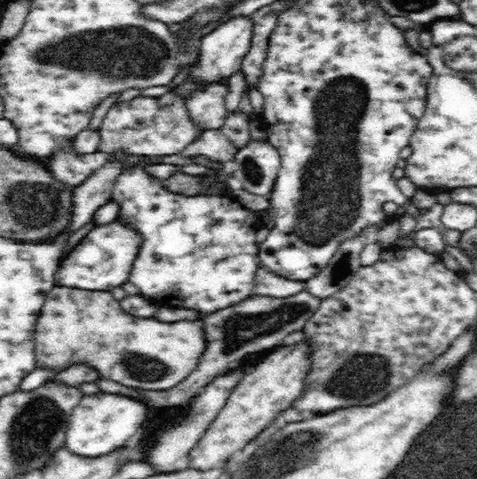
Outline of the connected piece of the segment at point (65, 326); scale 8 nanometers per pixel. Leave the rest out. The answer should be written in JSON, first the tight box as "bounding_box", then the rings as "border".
{"bounding_box":[36,285,207,391],"border":[[[55,285],[47,294],[36,325],[36,367],[58,369],[60,372],[75,363],[86,363],[99,372],[101,380],[116,381],[129,388],[165,391],[179,385],[197,369],[207,347],[206,331],[201,319],[163,323],[155,318],[133,317],[121,308],[119,300],[109,291],[91,291]]]}

